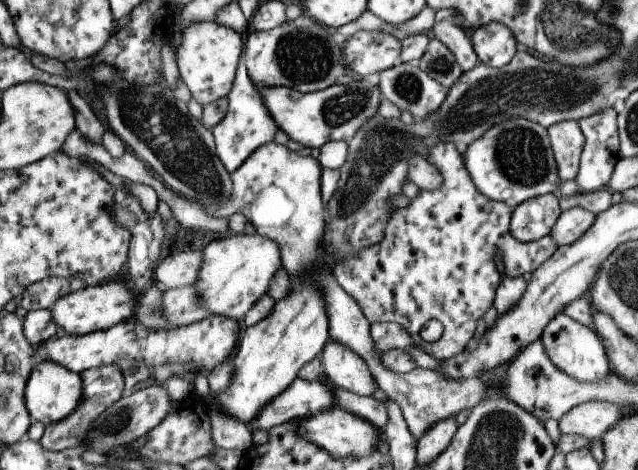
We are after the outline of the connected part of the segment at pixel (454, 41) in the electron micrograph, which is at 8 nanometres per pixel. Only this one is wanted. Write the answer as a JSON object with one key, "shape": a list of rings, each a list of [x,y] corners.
{"shape":[[[450,19],[435,23],[432,29],[436,39],[449,48],[463,72],[471,71],[480,64],[469,38],[469,31],[456,26]]]}

